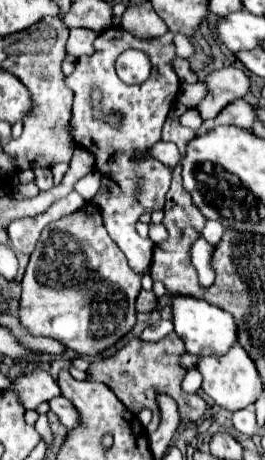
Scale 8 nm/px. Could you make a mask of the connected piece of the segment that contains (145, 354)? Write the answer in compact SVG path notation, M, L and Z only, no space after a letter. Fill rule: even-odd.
M170 334L170 336L162 338L160 342L144 342L140 338L134 338L114 356L92 362L88 374L90 374L90 380L104 382L118 396L118 400L122 400L126 404L126 408L130 408L130 412L138 414L142 408L150 408L153 416L150 424L145 427L147 434L150 435L157 430L160 423L160 408L158 408L158 400L156 400L160 394L168 394L176 400L180 418L182 418L182 426L196 424L198 420L202 420L206 416L206 410L208 410L206 400L198 394L182 392L182 378L186 374L186 368L180 364L180 358L184 354L186 354L186 348L178 334Z

